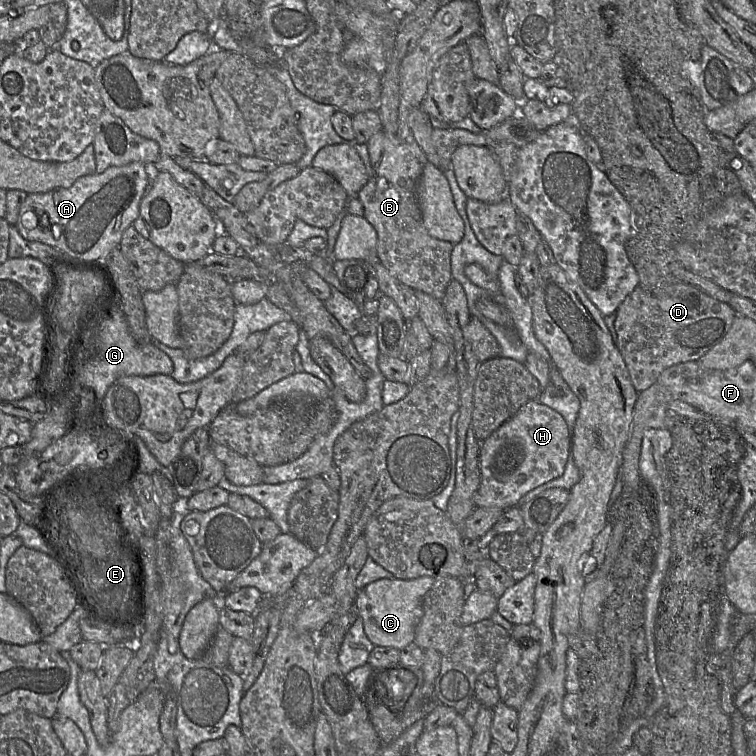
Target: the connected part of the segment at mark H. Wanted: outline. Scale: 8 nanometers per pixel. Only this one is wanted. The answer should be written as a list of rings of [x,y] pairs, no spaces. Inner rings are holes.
[[[538,400],[526,403],[512,418],[481,441],[479,450],[481,481],[473,497],[476,508],[517,507],[520,499],[529,491],[563,475],[570,451],[571,433],[564,417]]]

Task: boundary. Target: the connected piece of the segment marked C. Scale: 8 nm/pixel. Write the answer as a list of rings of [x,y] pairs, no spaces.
[[[423,576],[416,579],[380,579],[367,584],[359,590],[355,601],[358,617],[363,622],[365,634],[375,646],[393,647],[403,650],[414,643],[416,628],[423,614],[423,602],[427,592],[431,589],[436,579]]]

